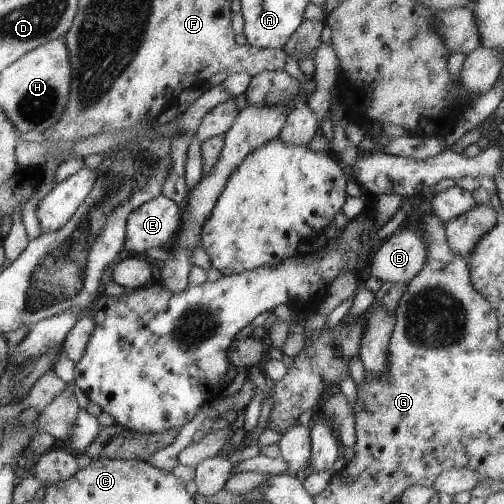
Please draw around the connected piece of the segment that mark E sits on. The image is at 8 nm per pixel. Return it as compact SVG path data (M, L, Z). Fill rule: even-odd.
M164 194L141 204L128 215L125 228L125 248L140 254L140 252L143 253L156 247L168 247L181 227L181 214L181 208Z

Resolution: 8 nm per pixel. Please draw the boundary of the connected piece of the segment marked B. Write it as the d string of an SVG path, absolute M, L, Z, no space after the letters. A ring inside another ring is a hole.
M402 229L383 239L371 254L370 274L383 283L407 285L422 270L427 248L422 237Z

